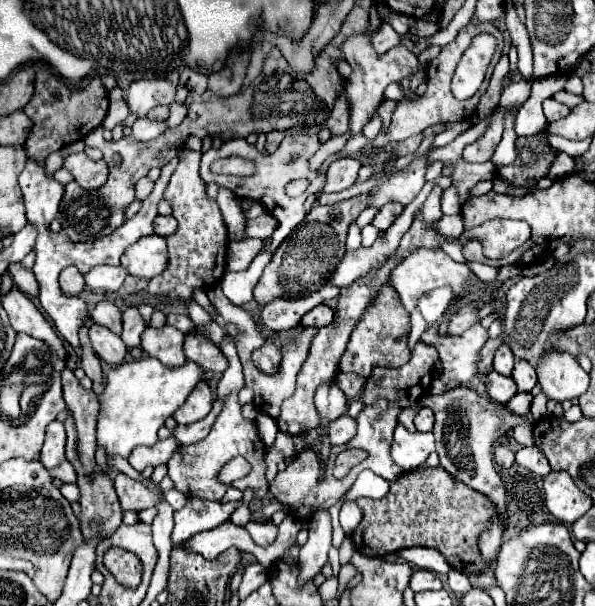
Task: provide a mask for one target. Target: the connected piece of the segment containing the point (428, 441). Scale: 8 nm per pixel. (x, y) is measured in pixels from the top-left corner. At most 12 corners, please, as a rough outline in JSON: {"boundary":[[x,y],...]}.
{"boundary":[[394,431],[392,459],[412,471],[434,451],[432,433]]}

